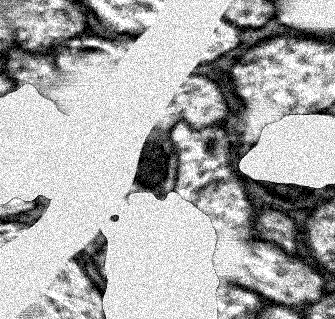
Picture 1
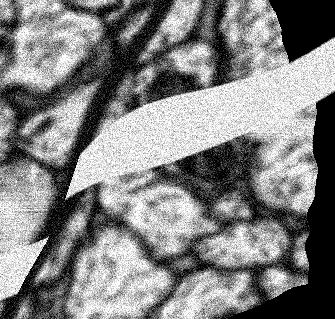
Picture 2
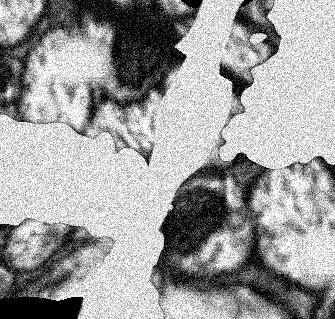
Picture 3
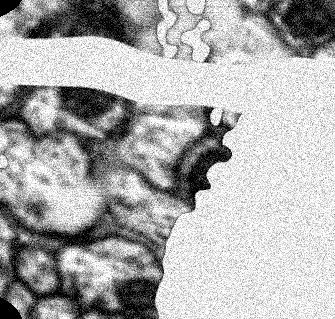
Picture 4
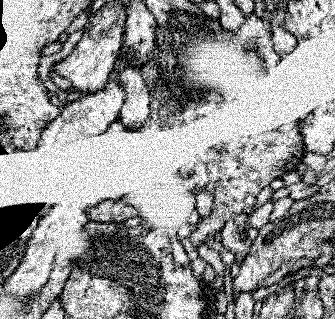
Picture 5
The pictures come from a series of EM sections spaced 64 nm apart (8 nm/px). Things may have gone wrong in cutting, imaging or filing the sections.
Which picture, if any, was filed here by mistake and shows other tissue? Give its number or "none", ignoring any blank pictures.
5

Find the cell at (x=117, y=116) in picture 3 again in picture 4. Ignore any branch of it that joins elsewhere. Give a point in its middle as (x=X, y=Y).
(x=170, y=116)

